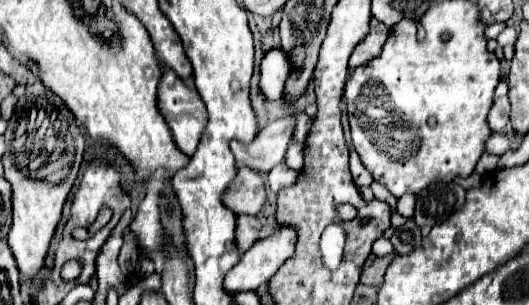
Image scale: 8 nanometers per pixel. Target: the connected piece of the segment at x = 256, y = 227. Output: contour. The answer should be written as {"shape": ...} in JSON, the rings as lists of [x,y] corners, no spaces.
{"shape":[[[237,215],[237,245],[241,253],[245,253],[257,241],[259,231],[261,231],[261,223],[257,217]]]}

